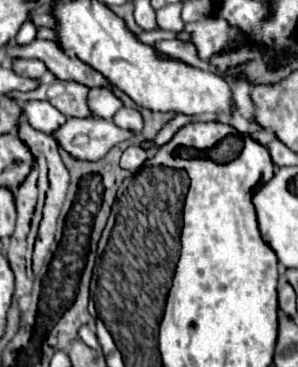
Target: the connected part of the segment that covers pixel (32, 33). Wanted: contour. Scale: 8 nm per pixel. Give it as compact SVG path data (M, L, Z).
M26 20L26 22L22 24L18 36L16 36L16 44L28 44L28 42L32 42L34 38L36 38L36 26L34 26L32 20Z

